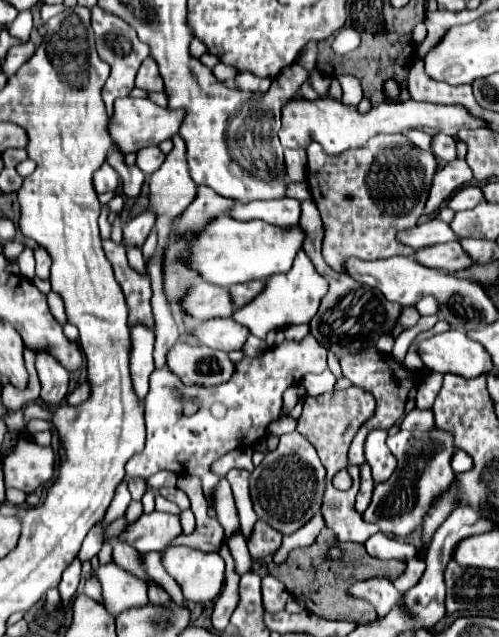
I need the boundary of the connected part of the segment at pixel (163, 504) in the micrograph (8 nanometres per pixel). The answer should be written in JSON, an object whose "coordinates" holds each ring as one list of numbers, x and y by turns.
{"coordinates":[[156,493,155,496,155,510,161,510,161,512,167,512,177,515,179,515,181,512,177,504,173,504,171,500,167,500,167,498,163,498,163,496,160,495,159,493]]}

